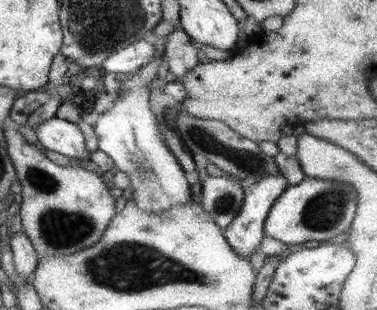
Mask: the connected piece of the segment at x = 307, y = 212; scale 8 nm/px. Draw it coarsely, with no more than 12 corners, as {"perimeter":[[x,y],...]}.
{"perimeter":[[305,177],[263,223],[283,245],[325,242],[349,230],[357,192]]}

